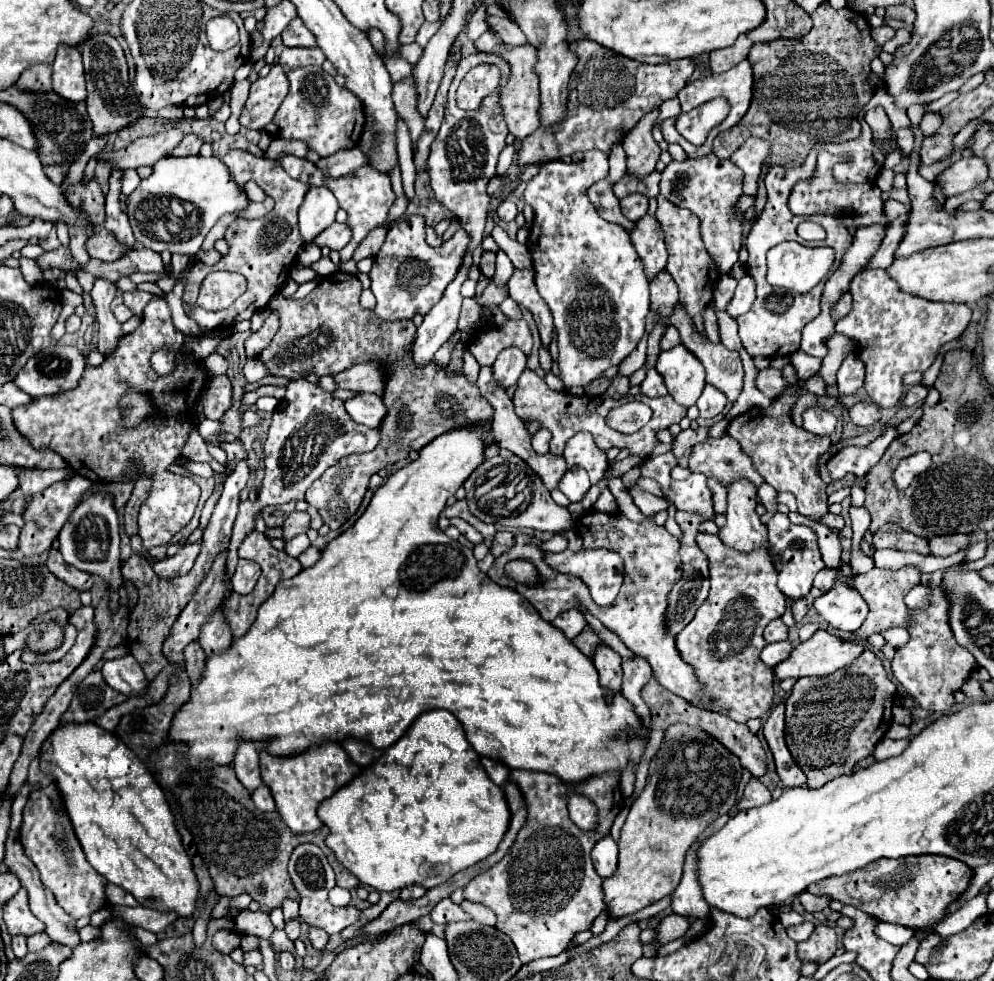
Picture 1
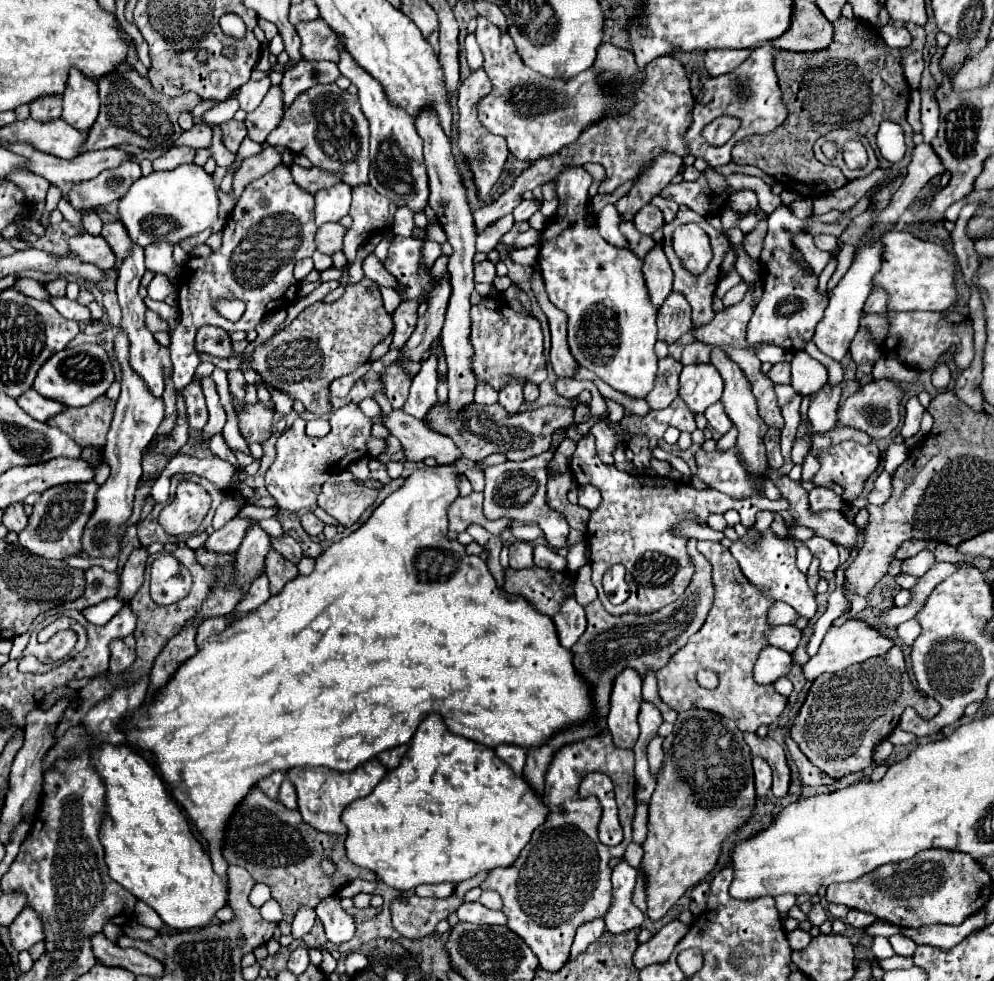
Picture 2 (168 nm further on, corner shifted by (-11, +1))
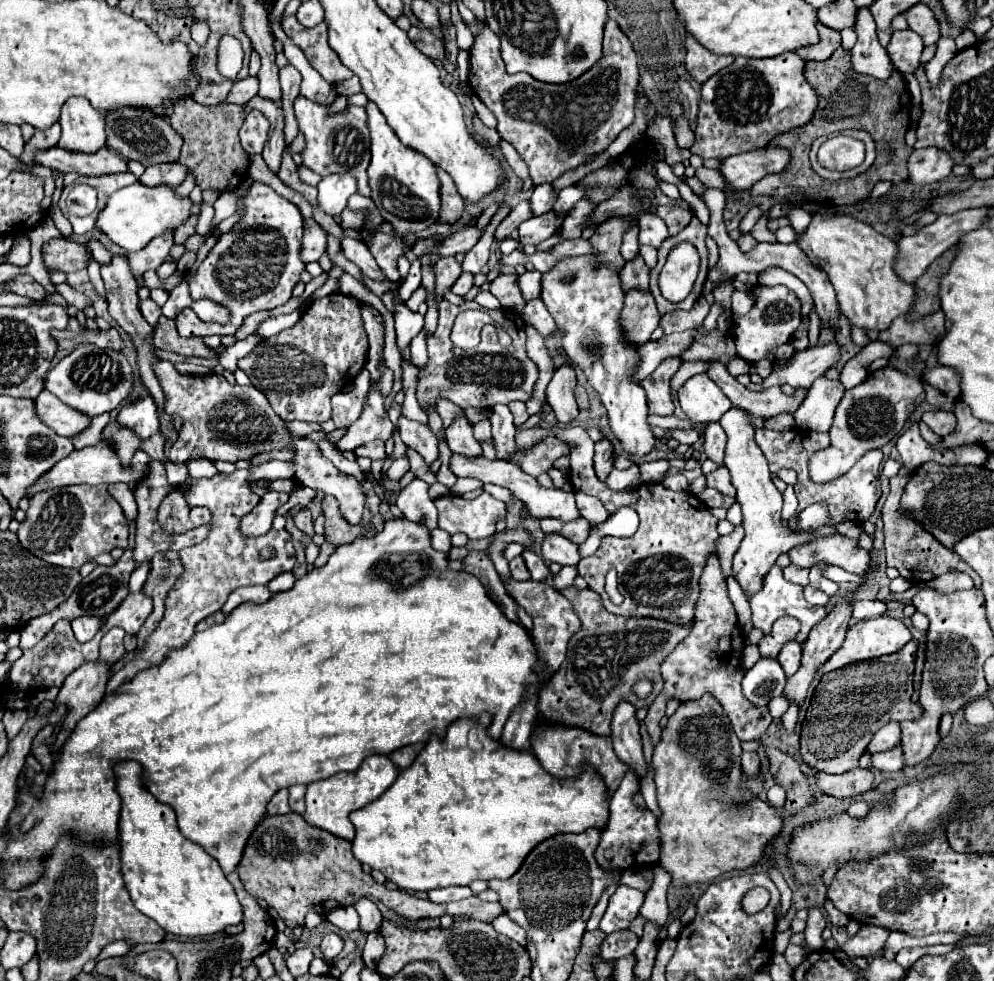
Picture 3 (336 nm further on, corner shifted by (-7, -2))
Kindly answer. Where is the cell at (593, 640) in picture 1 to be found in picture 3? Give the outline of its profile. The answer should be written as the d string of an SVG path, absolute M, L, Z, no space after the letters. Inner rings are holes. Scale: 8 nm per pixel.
M568 585L560 589L560 593L572 603L582 625L568 641L568 653L560 671L540 689L538 721L546 719L548 723L564 723L596 735L610 735L612 715L620 701L628 701L636 709L652 705L664 685L660 675L662 661L688 637L692 627L674 627L656 619L612 615L602 607L600 595L592 589L580 591L574 585ZM644 677L654 681L654 691L648 699L640 701L632 687Z

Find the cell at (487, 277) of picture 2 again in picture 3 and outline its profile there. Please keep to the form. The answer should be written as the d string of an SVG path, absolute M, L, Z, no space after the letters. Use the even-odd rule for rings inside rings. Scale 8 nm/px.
M462 273L462 275L456 279L456 283L450 287L450 291L452 291L454 295L460 295L460 297L464 297L470 289L472 289L472 273Z

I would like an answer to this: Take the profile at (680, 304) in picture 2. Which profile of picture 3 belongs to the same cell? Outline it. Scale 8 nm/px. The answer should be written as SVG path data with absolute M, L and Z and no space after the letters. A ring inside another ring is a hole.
M701 295L690 311L668 313L668 315L662 317L660 325L662 325L662 329L664 329L666 335L668 335L668 331L672 331L672 333L674 331L688 331L688 329L700 327L709 311L710 303Z

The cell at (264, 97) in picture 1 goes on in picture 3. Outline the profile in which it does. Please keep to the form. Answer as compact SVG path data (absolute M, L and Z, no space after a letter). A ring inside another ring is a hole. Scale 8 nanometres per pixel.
M250 111L242 129L240 129L240 139L242 139L242 147L248 155L260 155L268 137L268 119L264 119L264 115L260 111Z

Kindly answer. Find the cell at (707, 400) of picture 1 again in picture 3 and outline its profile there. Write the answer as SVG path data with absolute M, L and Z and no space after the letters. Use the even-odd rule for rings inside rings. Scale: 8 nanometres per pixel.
M720 423L708 425L704 433L704 455L712 459L716 465L724 465L724 447L726 447L726 435Z

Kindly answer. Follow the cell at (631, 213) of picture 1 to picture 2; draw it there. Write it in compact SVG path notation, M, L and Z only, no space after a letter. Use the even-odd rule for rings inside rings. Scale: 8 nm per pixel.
M646 204L640 212L636 212L634 224L636 224L636 228L638 228L640 232L652 234L656 228L660 228L660 226L664 224L664 216L662 216L662 212L660 212L656 206Z

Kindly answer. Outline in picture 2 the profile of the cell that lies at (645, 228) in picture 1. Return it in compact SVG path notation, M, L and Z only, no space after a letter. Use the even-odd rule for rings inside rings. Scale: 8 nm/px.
M656 244L644 258L644 266L642 266L646 284L650 288L650 296L652 302L656 304L656 308L660 308L660 304L666 300L666 296L672 292L672 268L670 262L662 250L662 244Z

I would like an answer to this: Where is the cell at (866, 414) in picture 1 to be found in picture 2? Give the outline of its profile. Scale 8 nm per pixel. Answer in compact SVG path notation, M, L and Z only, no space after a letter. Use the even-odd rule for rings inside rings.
M872 380L850 398L846 398L838 412L838 426L854 426L858 430L864 430L872 438L886 438L900 422L900 400L902 390L892 380Z

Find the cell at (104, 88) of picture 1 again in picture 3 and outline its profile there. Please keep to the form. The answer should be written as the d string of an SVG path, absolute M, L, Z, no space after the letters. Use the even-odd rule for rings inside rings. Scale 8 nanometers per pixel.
M112 111L112 115L106 115L106 135L108 135L108 147L124 155L126 159L140 161L144 167L158 165L158 163L174 163L180 157L182 139L172 131L166 117L158 117L152 111Z

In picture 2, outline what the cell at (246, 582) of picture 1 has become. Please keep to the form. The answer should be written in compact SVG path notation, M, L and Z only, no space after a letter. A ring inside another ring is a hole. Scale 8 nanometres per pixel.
M260 574L260 576L252 582L246 598L238 604L238 612L240 612L240 614L246 614L248 610L256 610L256 608L258 608L260 604L264 604L268 598L270 598L268 578L266 578L266 574Z

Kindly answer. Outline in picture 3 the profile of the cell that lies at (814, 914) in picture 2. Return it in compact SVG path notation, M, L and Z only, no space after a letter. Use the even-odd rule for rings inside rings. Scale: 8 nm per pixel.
M796 911L796 915L794 915L794 919L792 919L792 923L790 923L790 931L792 933L802 933L804 931L804 927L806 927L806 917L808 917L808 911Z

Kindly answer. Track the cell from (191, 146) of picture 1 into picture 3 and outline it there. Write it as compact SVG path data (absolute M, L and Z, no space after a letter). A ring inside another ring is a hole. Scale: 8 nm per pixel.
M162 163L162 165L150 165L142 177L138 179L146 187L166 185L166 187L178 187L186 179L186 167L180 163Z

